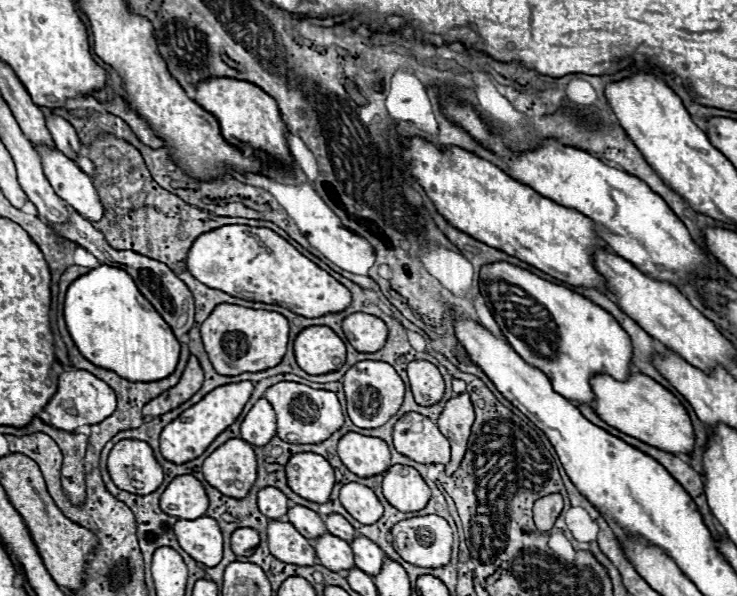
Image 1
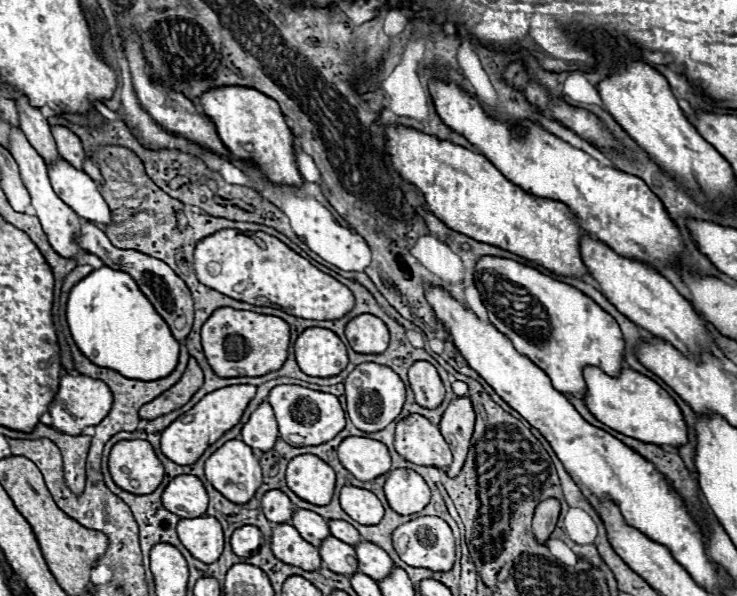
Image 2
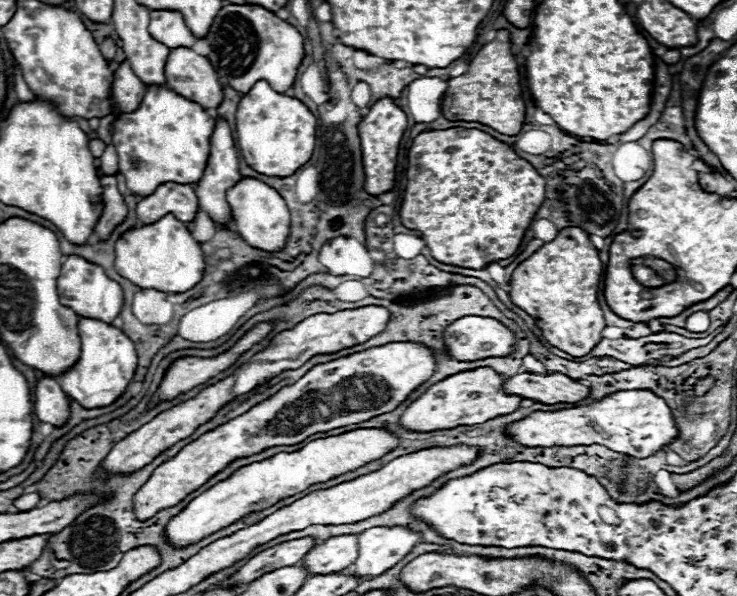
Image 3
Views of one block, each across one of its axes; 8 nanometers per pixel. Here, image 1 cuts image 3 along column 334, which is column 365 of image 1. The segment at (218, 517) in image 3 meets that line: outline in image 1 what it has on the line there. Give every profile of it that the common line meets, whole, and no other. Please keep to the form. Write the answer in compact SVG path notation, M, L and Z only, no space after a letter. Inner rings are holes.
M348 432L338 442L338 456L352 474L362 478L382 474L390 468L388 444L374 436Z

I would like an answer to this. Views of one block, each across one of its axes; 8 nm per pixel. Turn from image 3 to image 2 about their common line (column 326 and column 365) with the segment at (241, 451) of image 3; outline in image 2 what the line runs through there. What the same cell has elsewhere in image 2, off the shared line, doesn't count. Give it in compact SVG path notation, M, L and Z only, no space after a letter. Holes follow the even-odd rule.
M376 362L358 364L344 380L344 386L346 386L346 402L348 402L346 412L352 424L364 432L378 432L386 428L400 414L406 400L406 386L400 380L400 376L392 372L392 368Z

